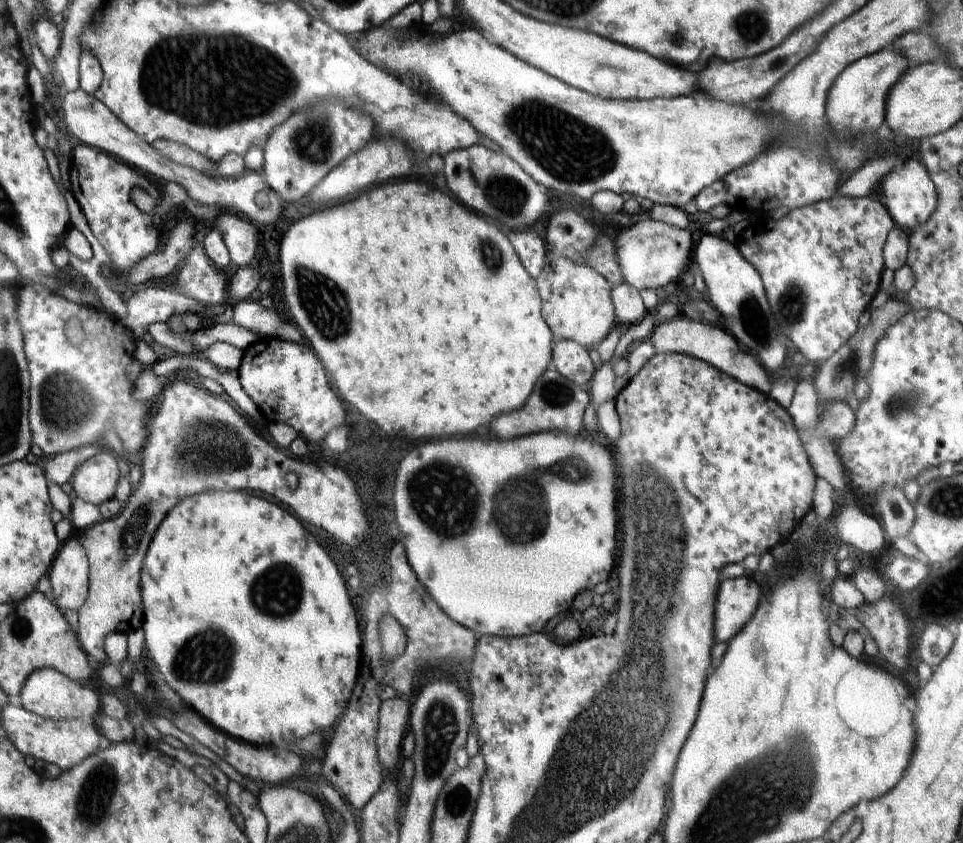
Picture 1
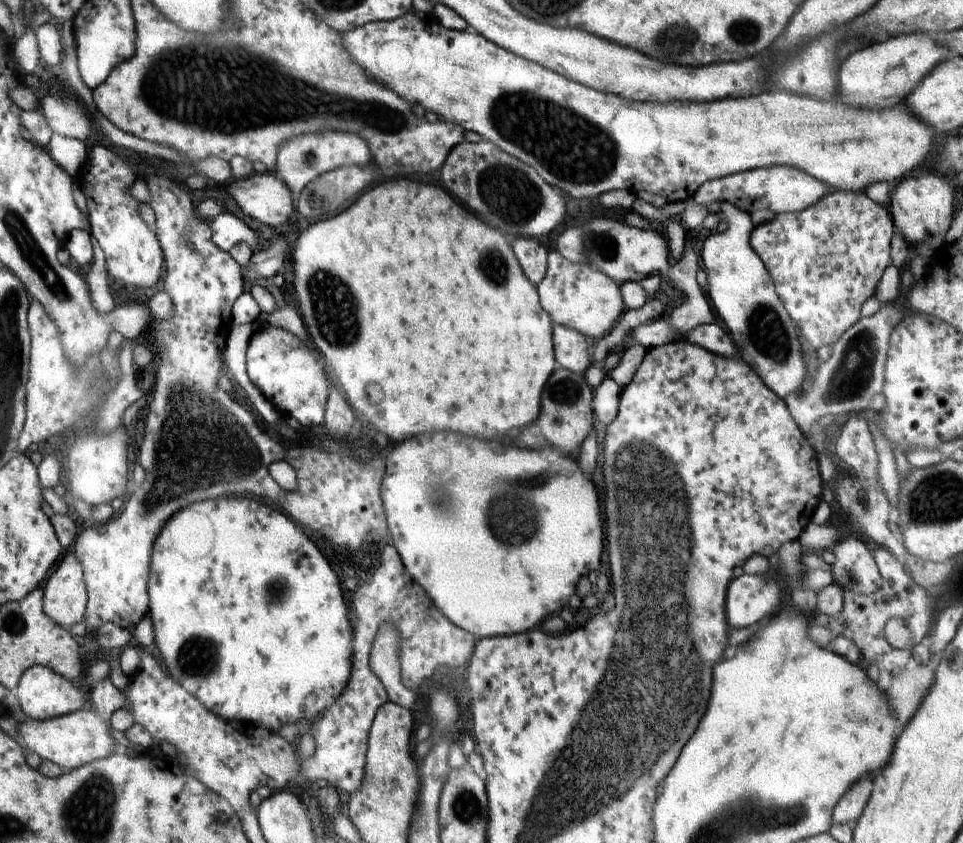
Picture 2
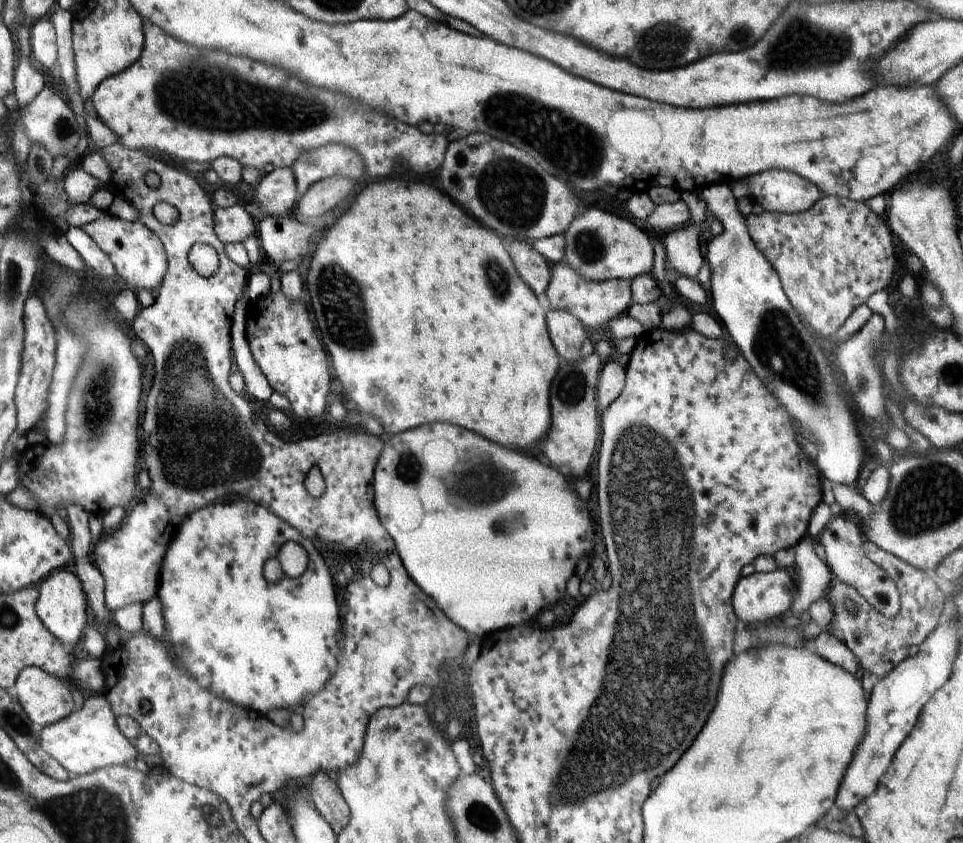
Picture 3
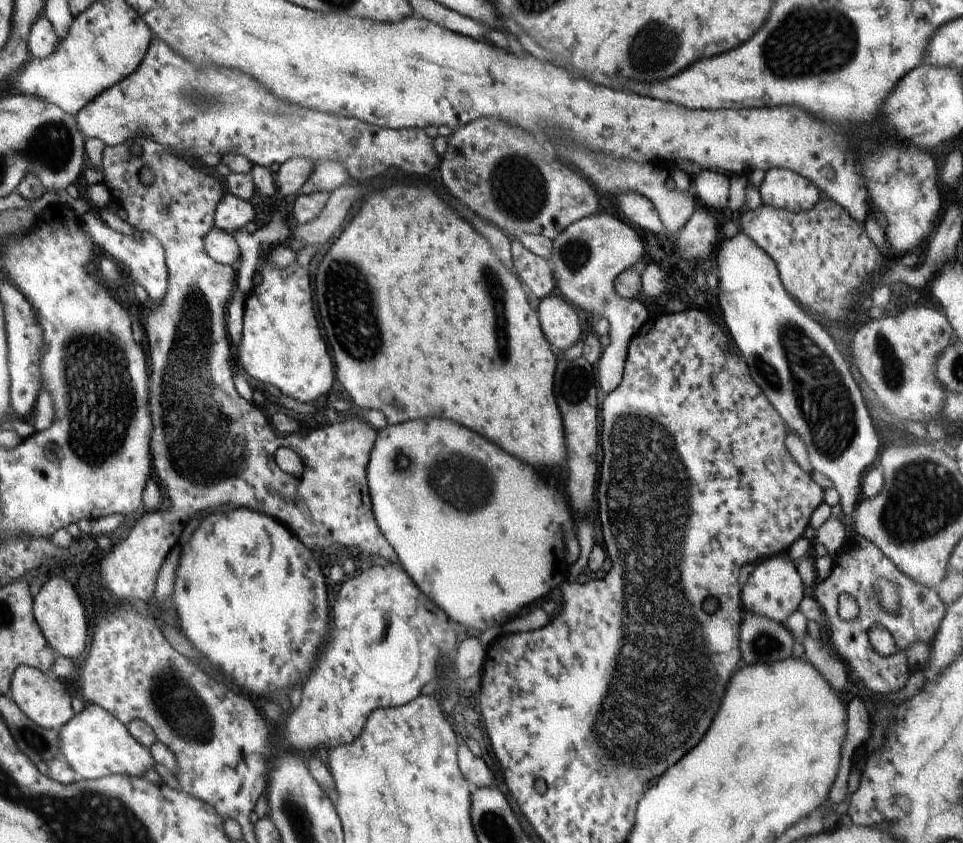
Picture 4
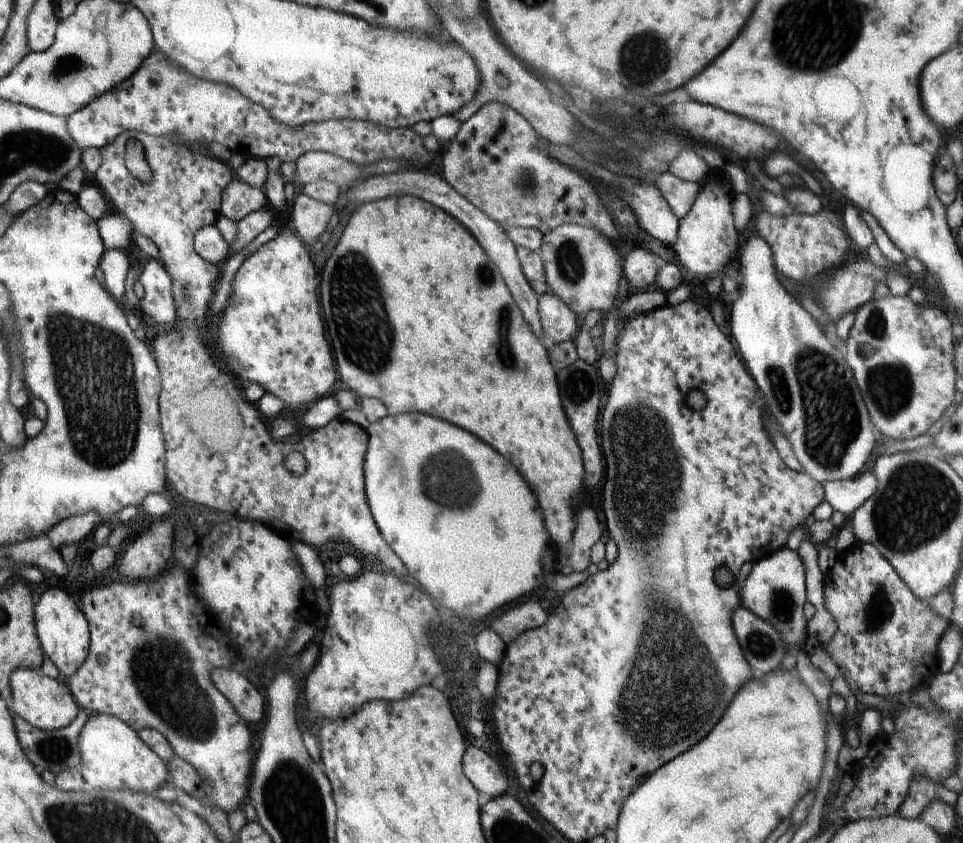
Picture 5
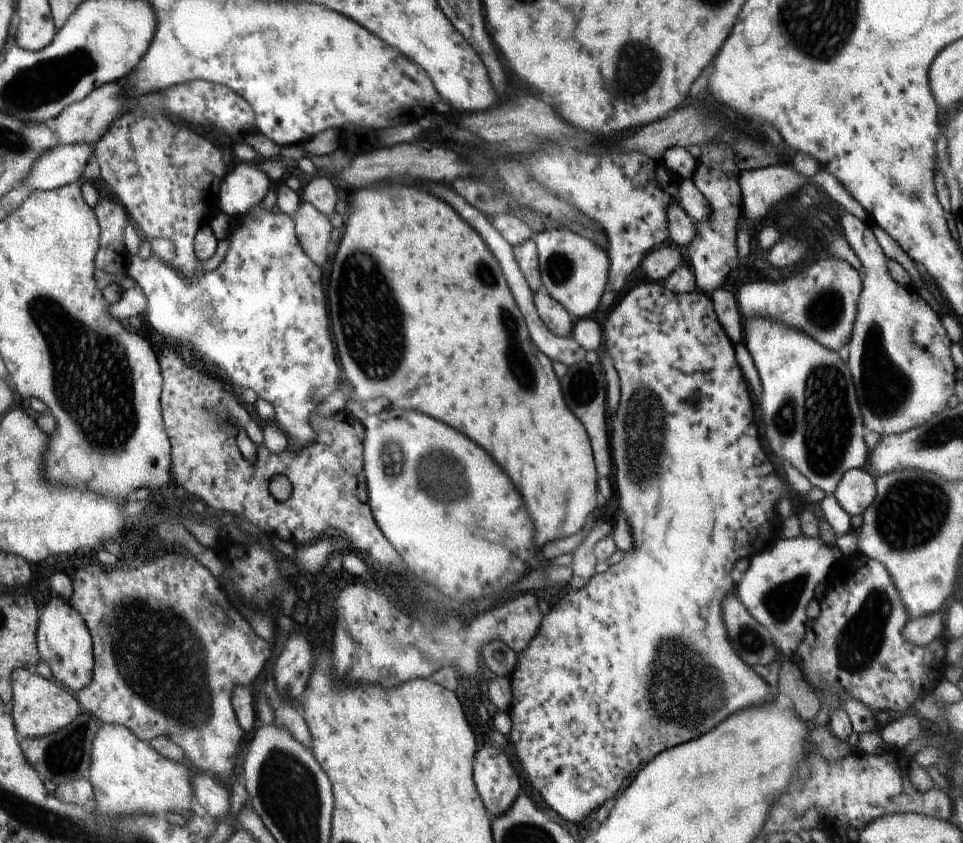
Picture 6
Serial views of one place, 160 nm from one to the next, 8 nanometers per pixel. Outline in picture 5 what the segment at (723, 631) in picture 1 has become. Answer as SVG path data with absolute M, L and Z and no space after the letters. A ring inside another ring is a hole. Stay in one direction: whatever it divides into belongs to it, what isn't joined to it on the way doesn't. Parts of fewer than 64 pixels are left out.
M787 546L774 551L766 558L753 562L750 574L739 586L741 604L756 616L767 620L785 640L786 644L802 644L807 638L807 620L803 604L807 601L806 577L802 559Z

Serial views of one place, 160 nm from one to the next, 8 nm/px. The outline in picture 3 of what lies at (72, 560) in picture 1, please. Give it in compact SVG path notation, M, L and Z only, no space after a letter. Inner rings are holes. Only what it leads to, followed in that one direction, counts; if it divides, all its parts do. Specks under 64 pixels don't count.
M65 568L56 569L44 579L38 592L39 597L35 604L38 618L63 645L70 644L74 648L84 634L84 627L91 619L87 598L80 579Z

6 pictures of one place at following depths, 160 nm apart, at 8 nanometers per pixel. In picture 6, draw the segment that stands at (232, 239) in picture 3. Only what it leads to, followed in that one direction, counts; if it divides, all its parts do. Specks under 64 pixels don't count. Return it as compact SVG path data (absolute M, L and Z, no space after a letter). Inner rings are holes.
M258 162L235 163L231 166L230 172L219 186L218 211L222 211L236 220L248 212L251 207L262 203L271 186L271 180L262 172Z

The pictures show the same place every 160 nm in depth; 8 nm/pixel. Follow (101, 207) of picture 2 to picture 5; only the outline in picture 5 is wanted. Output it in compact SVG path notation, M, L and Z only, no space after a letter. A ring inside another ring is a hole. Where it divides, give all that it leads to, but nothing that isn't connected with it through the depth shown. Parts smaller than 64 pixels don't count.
M143 257L144 270L140 284L144 287L144 299L138 306L154 318L158 324L175 324L175 302L172 296L172 283L165 266L158 259Z

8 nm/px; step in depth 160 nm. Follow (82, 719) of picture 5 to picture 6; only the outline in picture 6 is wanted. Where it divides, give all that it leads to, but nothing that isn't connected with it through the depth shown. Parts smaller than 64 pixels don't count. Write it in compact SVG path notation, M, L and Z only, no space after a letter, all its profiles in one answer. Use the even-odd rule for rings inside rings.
M80 714L68 726L43 737L23 738L19 741L20 748L42 780L50 780L56 786L62 782L73 780L88 780L88 769L91 763L91 746L100 721L91 714Z

